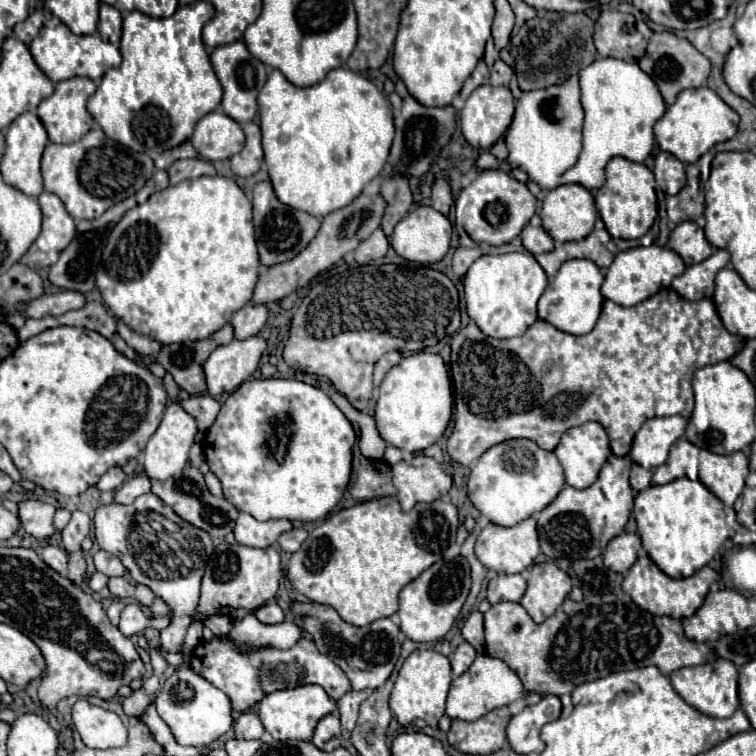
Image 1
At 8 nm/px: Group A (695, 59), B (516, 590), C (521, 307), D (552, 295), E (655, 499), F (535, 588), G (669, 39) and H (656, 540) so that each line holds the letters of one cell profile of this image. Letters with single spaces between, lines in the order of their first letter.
A G
B
C
D
E H
F

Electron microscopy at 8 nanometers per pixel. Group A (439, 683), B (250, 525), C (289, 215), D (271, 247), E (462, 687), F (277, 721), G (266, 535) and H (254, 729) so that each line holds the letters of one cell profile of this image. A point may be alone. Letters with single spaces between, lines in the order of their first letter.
A
B G
C D
E
F
H

